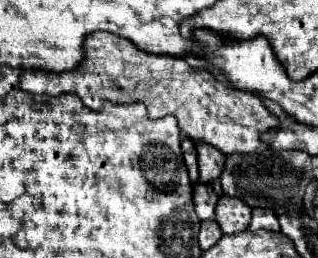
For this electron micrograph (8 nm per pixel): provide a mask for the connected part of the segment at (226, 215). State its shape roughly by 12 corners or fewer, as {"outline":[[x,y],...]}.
{"outline":[[222,196],[216,222],[224,234],[250,226],[252,208],[244,200]]}

